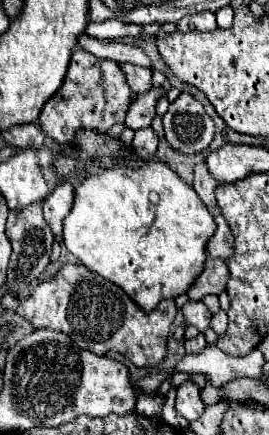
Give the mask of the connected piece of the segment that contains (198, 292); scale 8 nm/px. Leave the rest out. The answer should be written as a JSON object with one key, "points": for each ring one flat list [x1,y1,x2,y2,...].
{"points":[[208,258,198,280,190,286,188,298,202,300,206,294,220,294,226,288,226,280,228,280,226,272,228,270,226,270,226,264,222,260]]}

